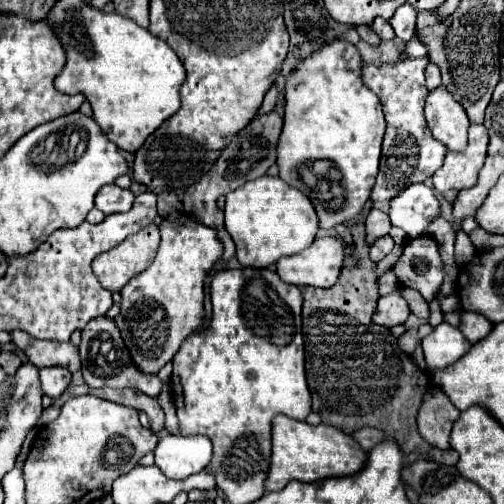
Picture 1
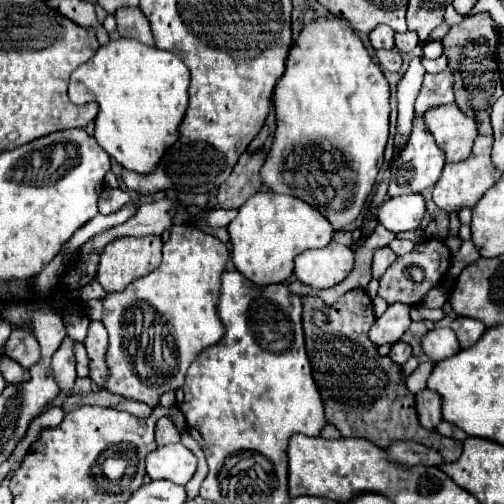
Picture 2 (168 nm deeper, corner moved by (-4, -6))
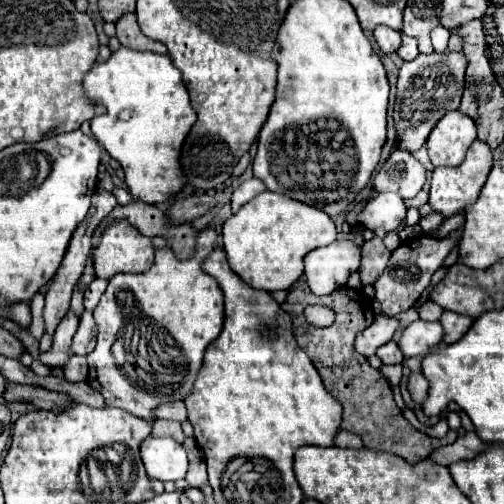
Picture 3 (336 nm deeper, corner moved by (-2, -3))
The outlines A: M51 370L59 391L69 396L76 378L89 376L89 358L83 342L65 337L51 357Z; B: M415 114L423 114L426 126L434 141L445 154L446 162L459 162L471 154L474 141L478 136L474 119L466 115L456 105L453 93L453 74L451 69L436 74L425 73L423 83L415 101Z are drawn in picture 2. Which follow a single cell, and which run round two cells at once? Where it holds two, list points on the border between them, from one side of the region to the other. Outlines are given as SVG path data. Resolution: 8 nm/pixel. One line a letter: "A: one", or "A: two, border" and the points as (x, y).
A: two, border (75, 342), (72, 345), (72, 349), (77, 376)
B: two, border (454, 102), (437, 104), (423, 114)

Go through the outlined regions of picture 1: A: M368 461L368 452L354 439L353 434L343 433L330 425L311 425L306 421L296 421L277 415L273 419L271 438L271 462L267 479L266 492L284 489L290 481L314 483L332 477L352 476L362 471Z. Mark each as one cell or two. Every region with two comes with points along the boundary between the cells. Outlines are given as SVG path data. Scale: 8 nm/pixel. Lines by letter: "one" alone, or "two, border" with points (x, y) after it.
A: one

